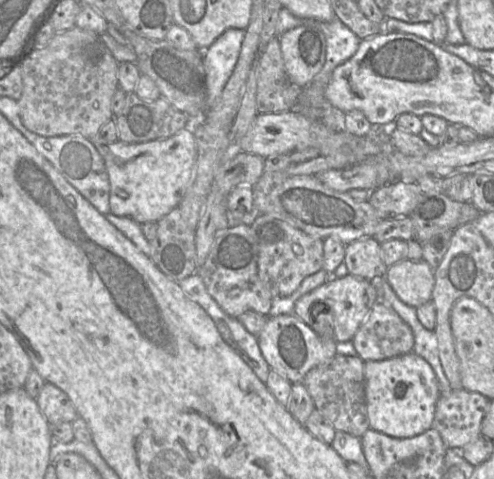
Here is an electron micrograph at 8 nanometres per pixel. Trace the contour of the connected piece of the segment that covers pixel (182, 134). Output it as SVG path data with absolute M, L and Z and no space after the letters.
M190 126L168 138L143 143L127 144L120 140L110 143L99 135L89 140L103 158L108 173L110 184L109 209L111 214L117 217L129 218L140 225L147 222L157 222L175 207L178 207L186 195L192 180L197 156L196 140Z

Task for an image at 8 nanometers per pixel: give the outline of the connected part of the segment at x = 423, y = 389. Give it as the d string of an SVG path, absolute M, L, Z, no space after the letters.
M414 352L364 364L365 395L370 429L395 438L411 438L432 428L435 407L441 395L436 375L430 364Z

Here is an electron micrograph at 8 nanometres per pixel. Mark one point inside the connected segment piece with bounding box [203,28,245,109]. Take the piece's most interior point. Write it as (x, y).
(220, 58)

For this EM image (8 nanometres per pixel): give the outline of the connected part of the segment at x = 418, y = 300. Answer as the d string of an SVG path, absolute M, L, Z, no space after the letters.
M423 259L401 260L387 269L386 280L399 299L417 308L432 299L434 269Z

